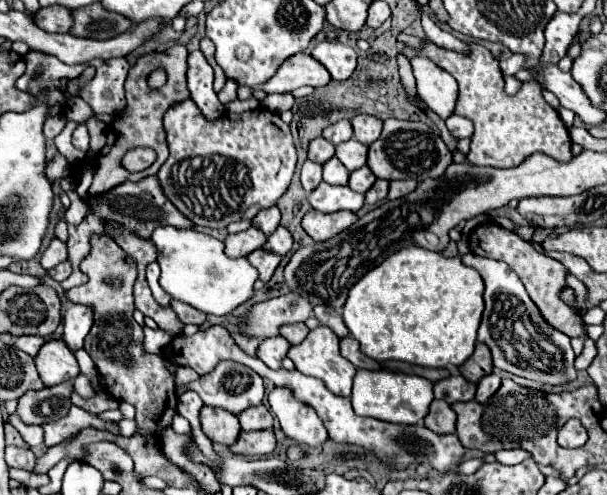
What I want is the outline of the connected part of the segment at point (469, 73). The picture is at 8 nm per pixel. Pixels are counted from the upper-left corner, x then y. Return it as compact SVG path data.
M427 40L421 50L413 50L407 46L405 56L413 58L415 54L423 54L431 58L437 66L453 74L459 82L459 98L455 104L455 114L469 118L475 124L475 132L471 138L471 150L467 160L475 166L491 166L491 168L515 168L527 156L535 152L543 152L559 162L569 162L571 154L571 138L569 132L555 112L545 100L543 90L536 81L524 82L514 96L507 96L503 90L503 76L499 70L499 62L491 56L491 52L479 44L469 44L471 54L457 54L445 48L435 46Z

